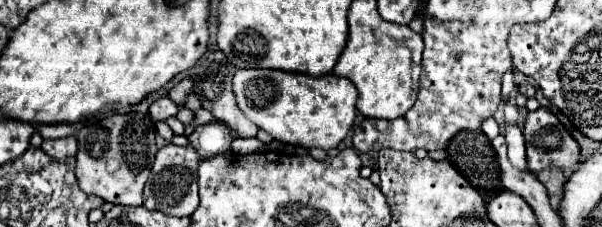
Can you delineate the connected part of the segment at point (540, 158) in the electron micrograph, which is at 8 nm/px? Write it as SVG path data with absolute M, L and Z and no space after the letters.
M542 107L528 113L522 131L526 141L526 161L532 173L538 173L548 165L576 169L580 157L578 143L570 137L554 113Z

